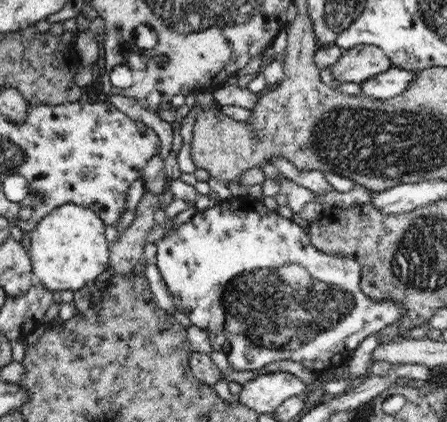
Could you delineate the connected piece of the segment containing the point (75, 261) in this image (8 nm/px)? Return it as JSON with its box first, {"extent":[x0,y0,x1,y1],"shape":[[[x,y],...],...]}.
{"extent":[28,204,110,291],"shape":[[[64,204],[48,213],[36,225],[30,234],[31,245],[28,255],[35,275],[39,276],[41,284],[47,286],[51,291],[67,290],[77,291],[90,281],[97,279],[109,265],[110,242],[105,236],[105,222],[103,219],[87,207],[74,204]]]}

